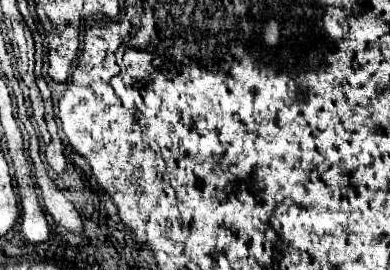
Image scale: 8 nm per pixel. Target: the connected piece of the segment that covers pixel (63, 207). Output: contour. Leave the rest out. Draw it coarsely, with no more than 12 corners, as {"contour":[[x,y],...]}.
{"contour":[[35,134],[29,156],[45,210],[59,226],[83,230],[81,216],[49,178]]}

